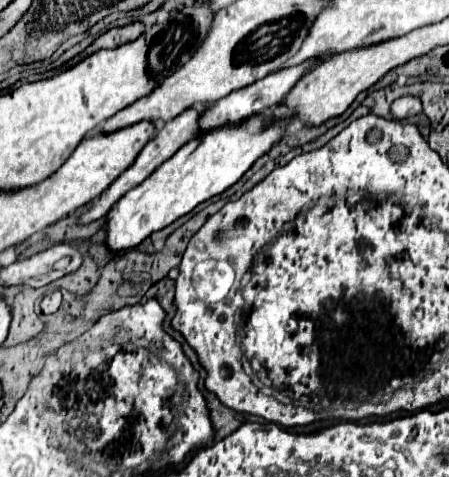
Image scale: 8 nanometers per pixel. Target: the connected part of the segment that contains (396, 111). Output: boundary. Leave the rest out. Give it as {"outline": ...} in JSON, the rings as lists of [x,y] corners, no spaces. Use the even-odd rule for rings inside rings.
{"outline":[[[402,96],[402,98],[394,100],[394,104],[392,104],[392,114],[398,120],[406,120],[406,118],[416,116],[420,112],[422,112],[422,102],[416,96]]]}

